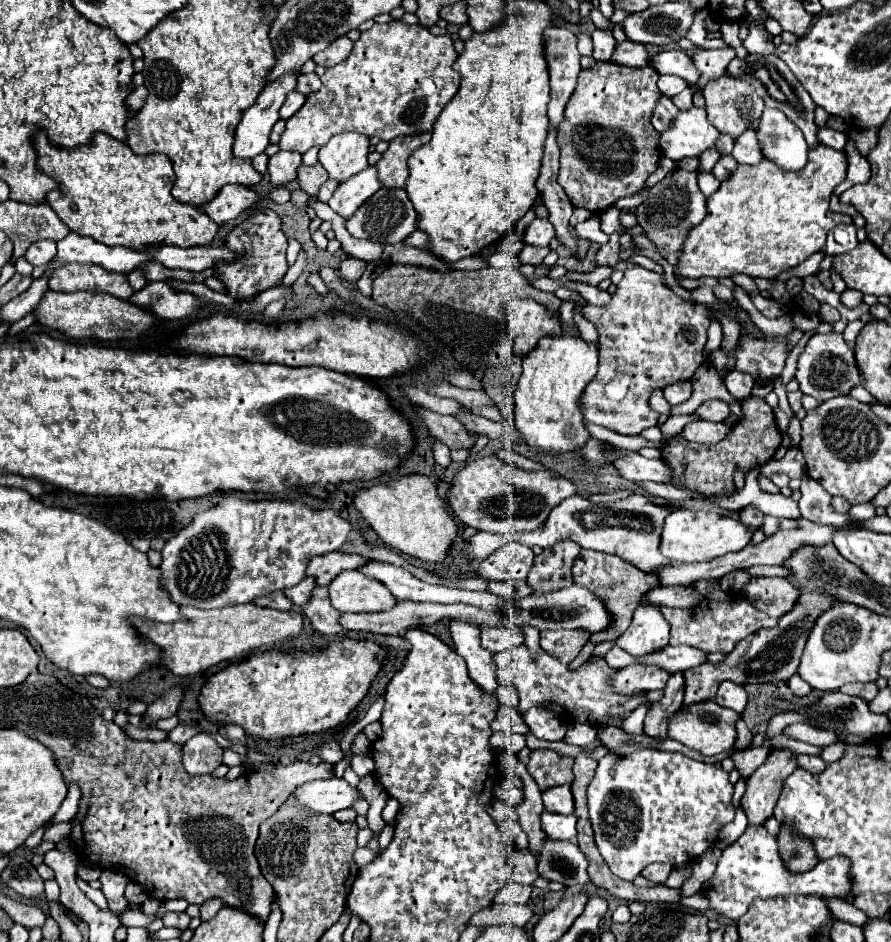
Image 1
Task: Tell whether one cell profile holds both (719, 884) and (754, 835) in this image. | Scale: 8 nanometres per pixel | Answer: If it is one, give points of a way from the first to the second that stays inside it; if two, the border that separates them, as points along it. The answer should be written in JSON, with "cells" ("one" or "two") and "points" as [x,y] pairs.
{"cells":"one","points":[[723,866],[734,860],[744,862]]}

